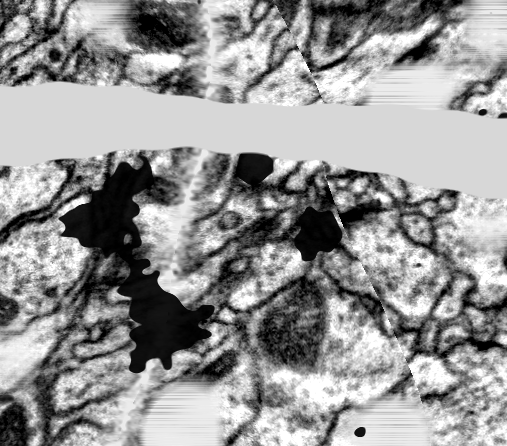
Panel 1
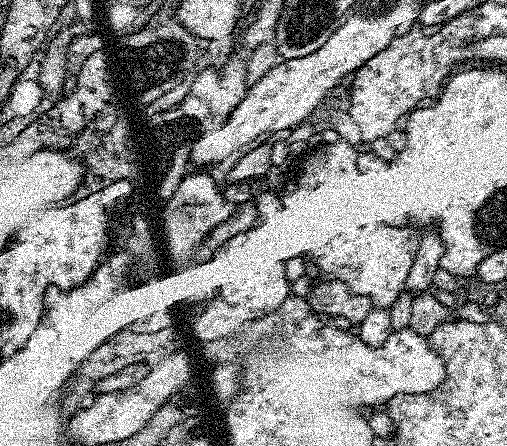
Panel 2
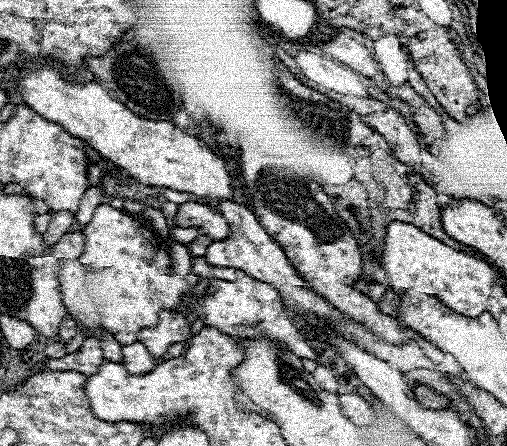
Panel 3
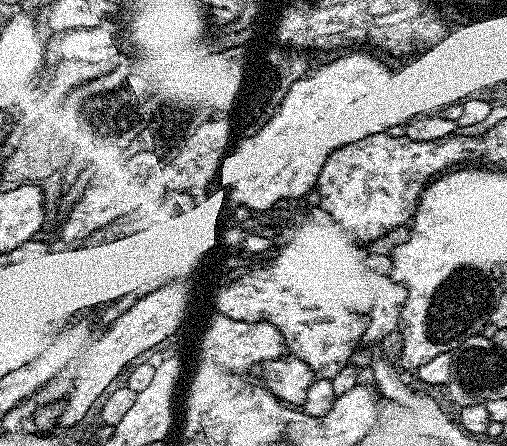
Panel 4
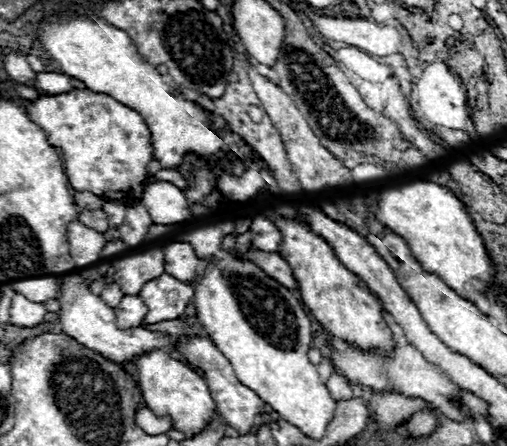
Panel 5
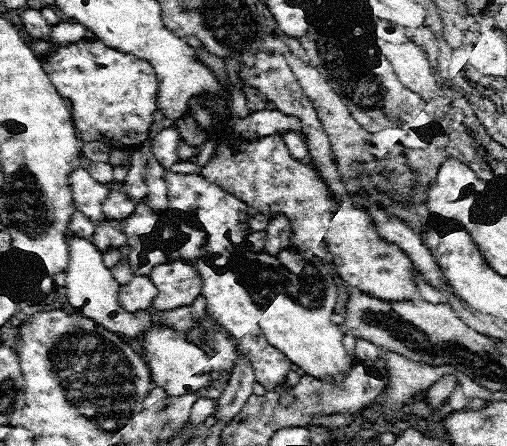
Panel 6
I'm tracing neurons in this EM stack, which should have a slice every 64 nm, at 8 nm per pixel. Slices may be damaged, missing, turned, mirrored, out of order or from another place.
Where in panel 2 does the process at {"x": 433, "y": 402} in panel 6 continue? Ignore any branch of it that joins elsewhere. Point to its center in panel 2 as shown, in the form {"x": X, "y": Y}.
{"x": 127, "y": 378}

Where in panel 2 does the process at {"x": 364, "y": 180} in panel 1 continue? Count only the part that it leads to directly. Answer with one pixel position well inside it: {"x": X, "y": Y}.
{"x": 305, "y": 132}

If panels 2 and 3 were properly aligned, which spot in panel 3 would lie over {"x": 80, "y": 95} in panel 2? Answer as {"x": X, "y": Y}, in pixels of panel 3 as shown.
{"x": 418, "y": 146}

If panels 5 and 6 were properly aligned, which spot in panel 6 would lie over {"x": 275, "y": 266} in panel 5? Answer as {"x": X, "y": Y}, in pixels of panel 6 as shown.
{"x": 291, "y": 259}

